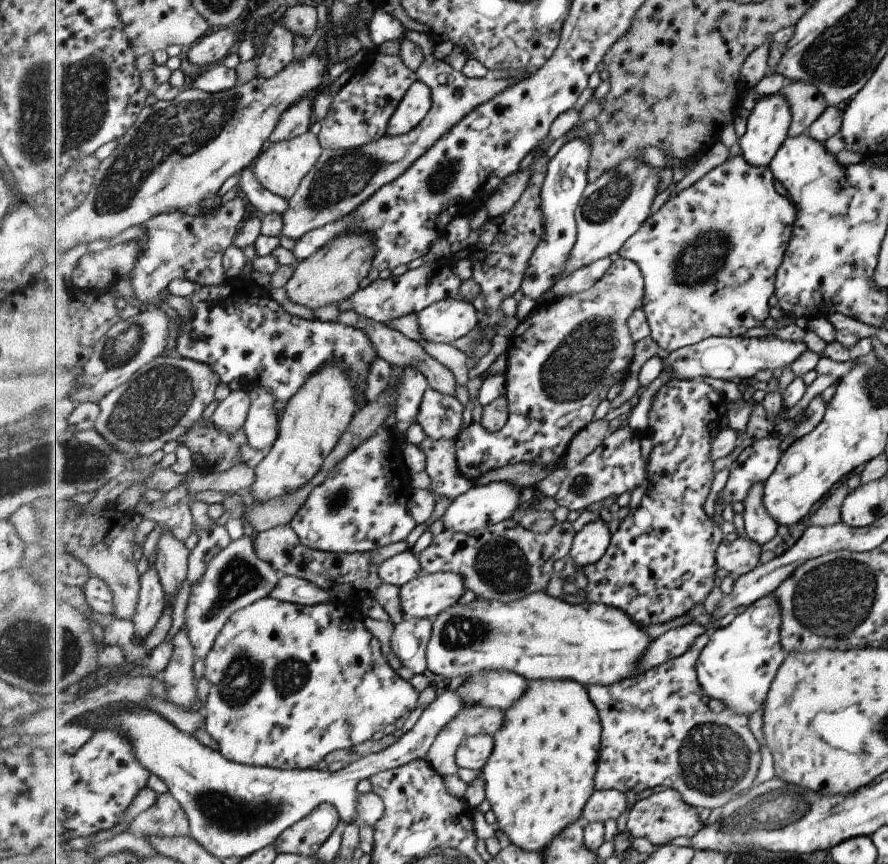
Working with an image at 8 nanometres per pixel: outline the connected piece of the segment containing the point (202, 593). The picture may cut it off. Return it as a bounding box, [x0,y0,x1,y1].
[185,537,280,659]

